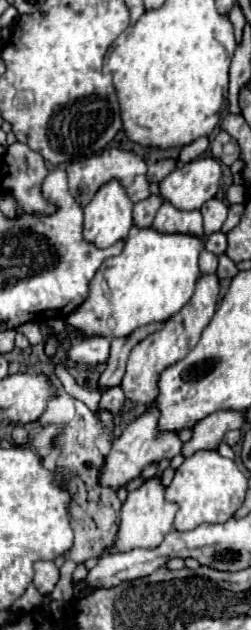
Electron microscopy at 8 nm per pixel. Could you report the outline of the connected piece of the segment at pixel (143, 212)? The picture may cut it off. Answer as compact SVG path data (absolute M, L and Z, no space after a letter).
M150 195L148 199L140 201L134 205L134 225L136 227L152 227L152 221L154 221L154 215L156 211L160 209L162 205L162 199L158 195Z

